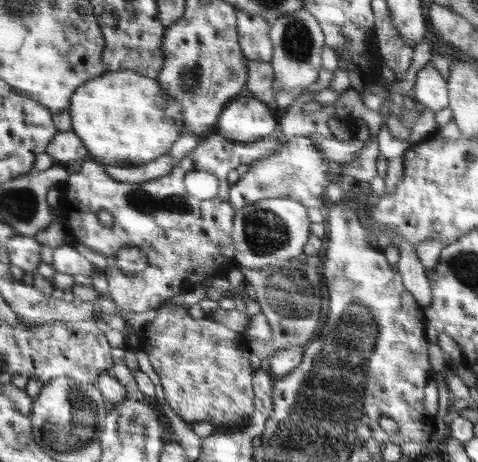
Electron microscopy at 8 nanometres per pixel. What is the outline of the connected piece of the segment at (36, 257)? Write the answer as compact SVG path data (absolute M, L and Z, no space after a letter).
M17 234L5 243L11 264L26 273L36 271L41 263L42 245L34 237Z

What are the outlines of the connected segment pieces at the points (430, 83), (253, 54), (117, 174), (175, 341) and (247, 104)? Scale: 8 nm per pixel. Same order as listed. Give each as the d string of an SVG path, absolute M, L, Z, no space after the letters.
M426 64L417 72L413 87L415 101L433 111L442 110L449 106L447 82L432 64Z
M235 8L239 45L247 60L266 62L272 58L271 25L257 14L246 14Z
M166 154L159 156L156 160L150 161L149 163L134 167L105 165L105 169L106 172L118 182L139 183L170 174L170 171L175 168L176 164L177 162Z
M172 300L166 301L156 312L153 322L135 336L136 345L148 355L152 367L160 377L168 406L187 424L208 422L214 428L243 426L254 411L255 397L252 384L255 370L250 365L251 353L247 338L217 324L207 316L201 320L193 320L187 309L176 306Z
M238 96L220 113L215 131L226 138L249 143L278 130L278 120L272 105L257 97Z

